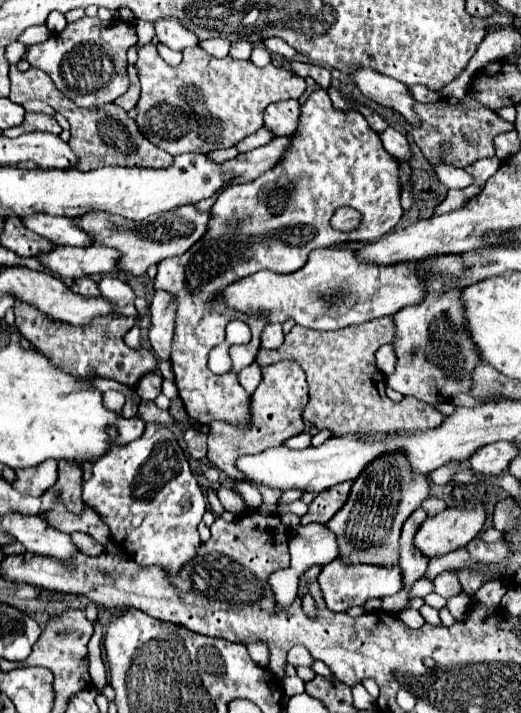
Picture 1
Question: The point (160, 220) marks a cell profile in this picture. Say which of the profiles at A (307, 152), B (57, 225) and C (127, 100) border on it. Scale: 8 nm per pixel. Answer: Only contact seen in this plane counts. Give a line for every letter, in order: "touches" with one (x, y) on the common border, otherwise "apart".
A: touches (193, 244)
B: touches (82, 230)
C: apart

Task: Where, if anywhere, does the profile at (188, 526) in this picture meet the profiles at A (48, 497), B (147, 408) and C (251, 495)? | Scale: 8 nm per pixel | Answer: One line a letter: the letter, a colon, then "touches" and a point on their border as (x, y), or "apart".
A: touches (81, 493)
B: touches (156, 422)
C: apart

